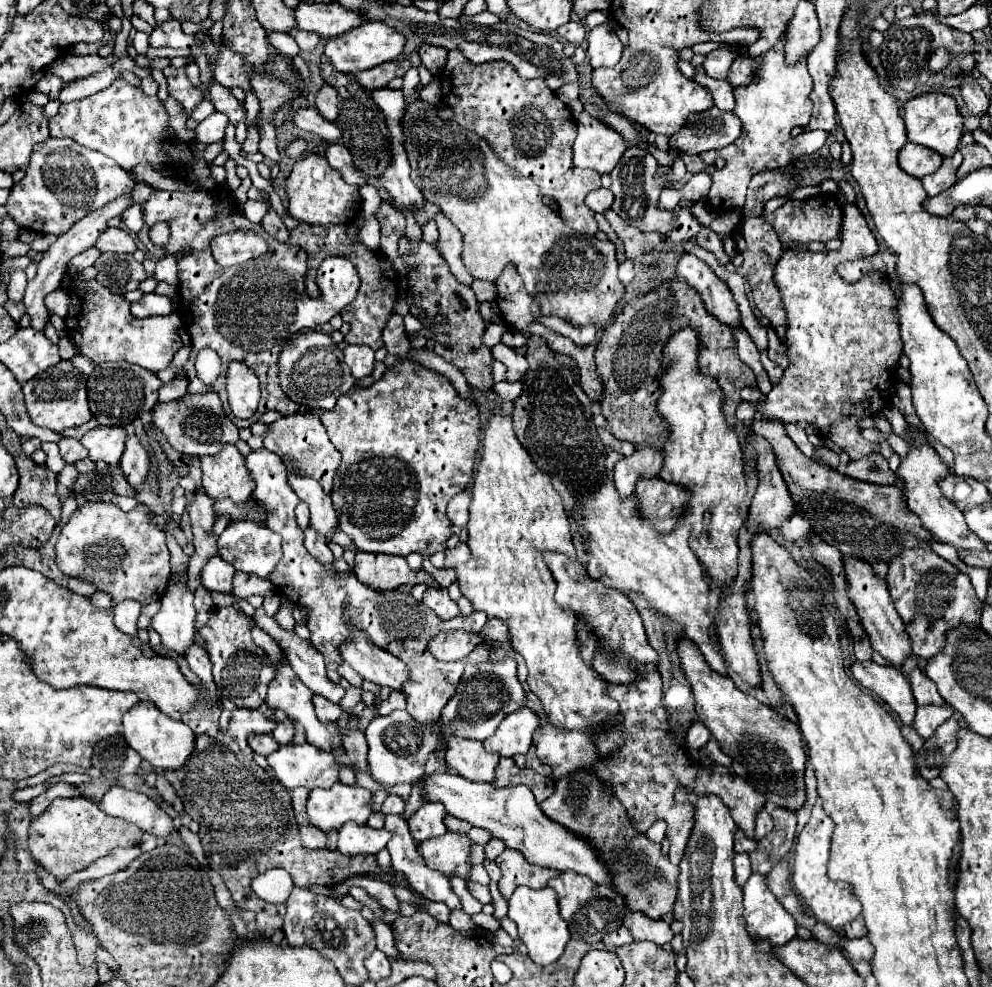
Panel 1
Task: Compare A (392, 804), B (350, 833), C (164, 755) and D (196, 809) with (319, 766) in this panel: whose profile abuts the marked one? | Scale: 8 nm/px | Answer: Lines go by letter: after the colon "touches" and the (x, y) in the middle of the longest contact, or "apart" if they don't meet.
A: apart
B: apart
C: apart
D: touches (279, 781)

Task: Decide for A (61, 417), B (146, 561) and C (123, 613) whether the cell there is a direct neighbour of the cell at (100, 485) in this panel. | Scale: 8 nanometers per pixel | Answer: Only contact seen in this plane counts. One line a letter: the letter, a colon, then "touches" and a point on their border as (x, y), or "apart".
A: apart
B: touches (99, 501)
C: apart

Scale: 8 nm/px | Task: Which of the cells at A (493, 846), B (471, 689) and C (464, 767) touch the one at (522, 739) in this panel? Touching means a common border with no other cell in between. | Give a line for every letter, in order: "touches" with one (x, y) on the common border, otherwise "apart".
A: apart
B: touches (502, 720)
C: touches (489, 751)

